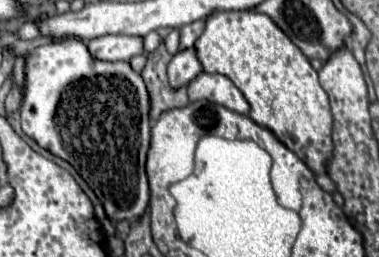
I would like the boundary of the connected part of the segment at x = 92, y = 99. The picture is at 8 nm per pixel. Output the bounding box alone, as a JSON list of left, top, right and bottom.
[22,38,150,224]

